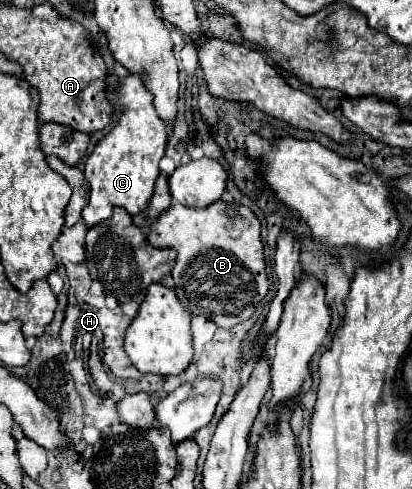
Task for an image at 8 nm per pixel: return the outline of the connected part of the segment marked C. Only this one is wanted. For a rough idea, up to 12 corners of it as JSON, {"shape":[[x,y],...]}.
{"shape":[[139,75],[85,161],[89,227],[153,195],[167,127]]}

